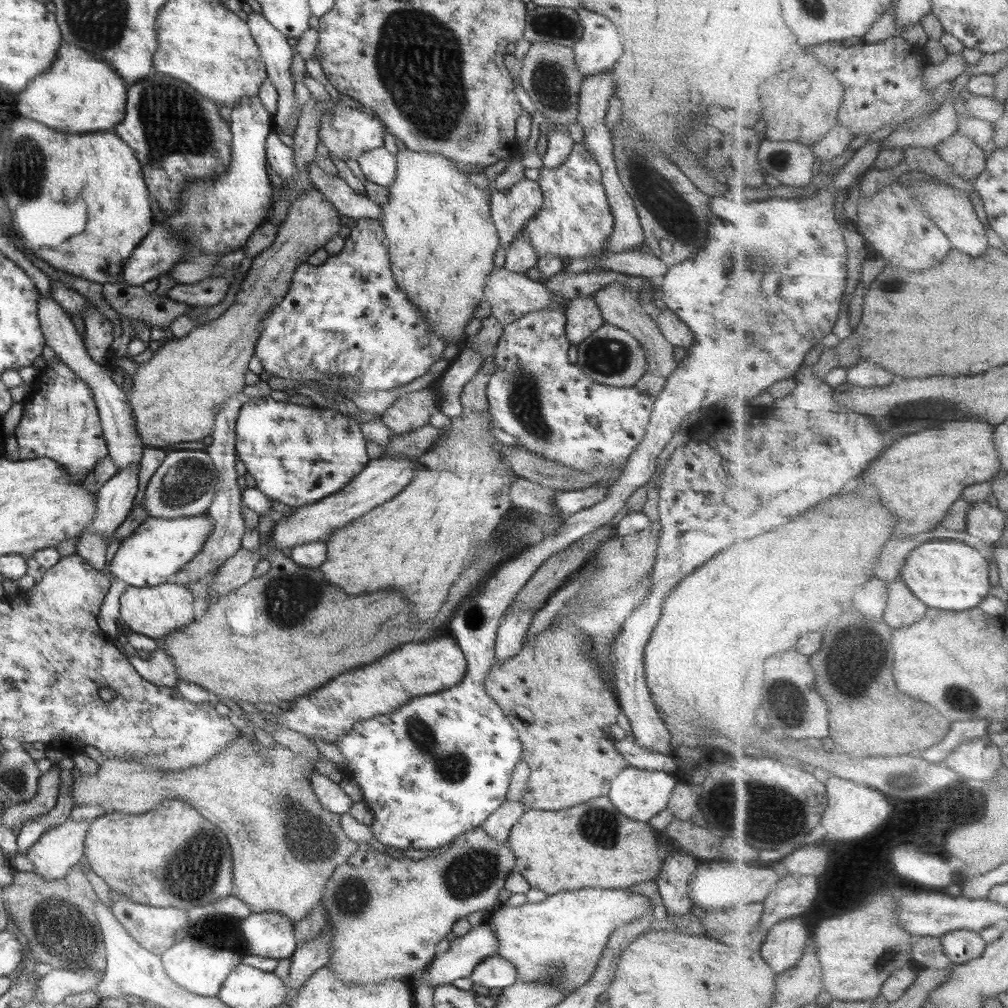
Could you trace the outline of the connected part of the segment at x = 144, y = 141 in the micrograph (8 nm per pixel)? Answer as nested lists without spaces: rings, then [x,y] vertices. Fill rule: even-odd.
[[[152,74],[140,82],[128,85],[124,120],[112,130],[134,150],[141,162],[148,192],[158,201],[163,215],[178,209],[180,205],[178,195],[188,181],[218,177],[230,167],[232,162],[232,148],[230,148],[232,132],[230,132],[229,121],[224,120],[219,113],[219,105],[173,76]]]

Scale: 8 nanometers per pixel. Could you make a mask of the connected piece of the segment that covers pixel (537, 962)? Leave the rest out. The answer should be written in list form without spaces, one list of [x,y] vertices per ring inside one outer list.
[[[581,888],[558,892],[539,904],[513,908],[499,905],[489,923],[498,938],[498,956],[512,962],[519,980],[554,984],[564,990],[580,988],[596,970],[610,935],[642,915],[652,914],[654,904],[626,888]]]

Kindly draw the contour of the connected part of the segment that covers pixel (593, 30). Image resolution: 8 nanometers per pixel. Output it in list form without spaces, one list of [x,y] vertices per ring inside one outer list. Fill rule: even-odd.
[[[584,7],[572,8],[582,21],[582,36],[574,43],[576,69],[584,78],[612,72],[623,55],[623,37],[612,21]]]

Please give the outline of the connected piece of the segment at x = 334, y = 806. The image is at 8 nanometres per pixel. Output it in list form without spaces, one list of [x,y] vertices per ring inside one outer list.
[[[316,770],[311,773],[310,783],[314,795],[327,812],[342,816],[350,811],[352,800],[340,788],[339,784],[322,776]]]

